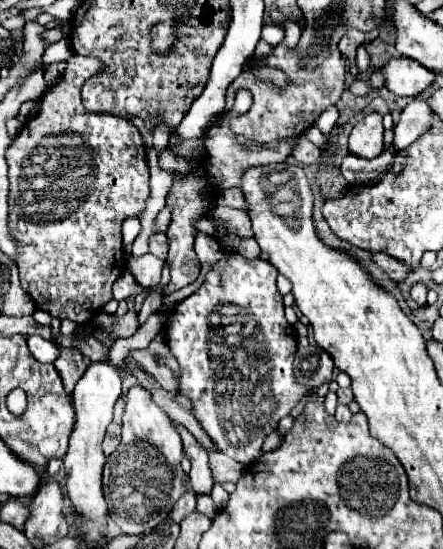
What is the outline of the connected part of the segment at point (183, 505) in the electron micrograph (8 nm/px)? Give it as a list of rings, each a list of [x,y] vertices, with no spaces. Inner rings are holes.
[[[185,493],[177,503],[175,503],[175,507],[173,507],[173,511],[171,511],[171,519],[175,521],[175,523],[181,523],[189,513],[193,513],[195,511],[195,493]]]

